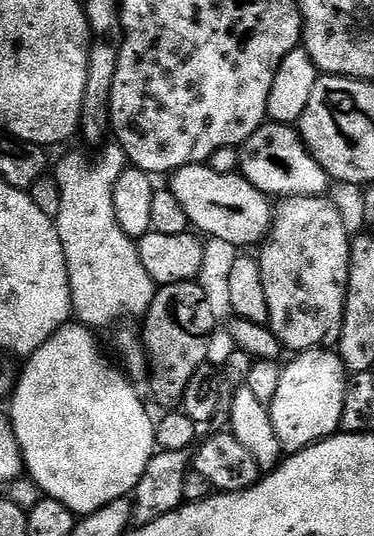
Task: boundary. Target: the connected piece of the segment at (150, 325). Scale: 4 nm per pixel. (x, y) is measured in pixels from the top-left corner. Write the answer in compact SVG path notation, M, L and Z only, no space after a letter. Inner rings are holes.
M195 280L185 282L173 282L164 284L156 291L147 315L142 317L143 332L141 342L149 355L149 364L153 369L151 380L151 392L155 395L163 410L175 410L182 405L185 386L189 386L189 378L202 366L208 363L211 352L210 336L215 332L215 308L207 297L205 289Z

